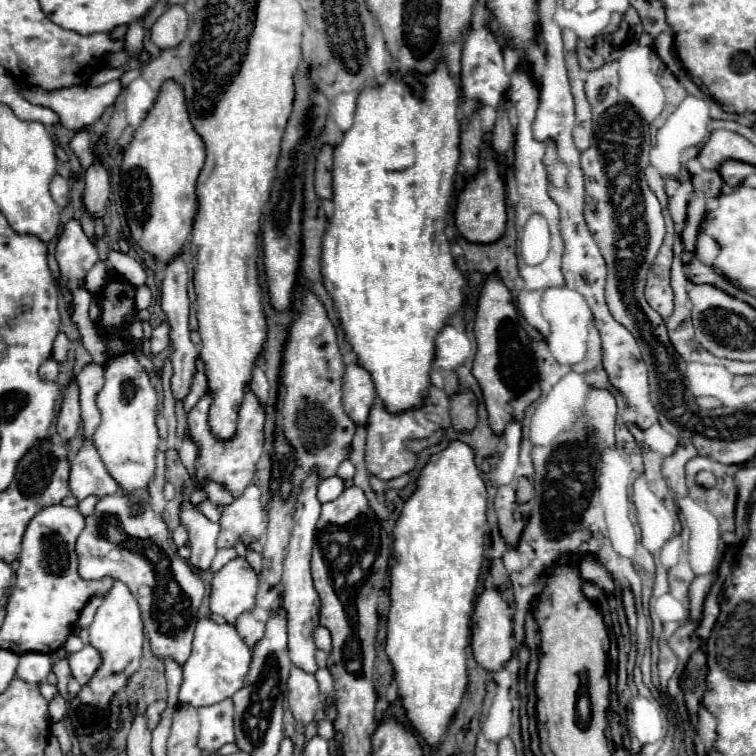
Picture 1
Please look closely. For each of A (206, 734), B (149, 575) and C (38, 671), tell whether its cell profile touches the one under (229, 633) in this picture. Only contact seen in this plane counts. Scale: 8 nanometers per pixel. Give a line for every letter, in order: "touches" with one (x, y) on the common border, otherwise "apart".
A: touches (214, 702)
B: touches (191, 641)
C: apart

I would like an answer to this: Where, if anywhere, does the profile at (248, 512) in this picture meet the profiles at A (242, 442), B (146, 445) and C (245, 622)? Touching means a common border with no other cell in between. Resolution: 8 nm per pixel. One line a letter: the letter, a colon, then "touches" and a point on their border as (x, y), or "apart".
A: touches (243, 491)
B: apart
C: apart

